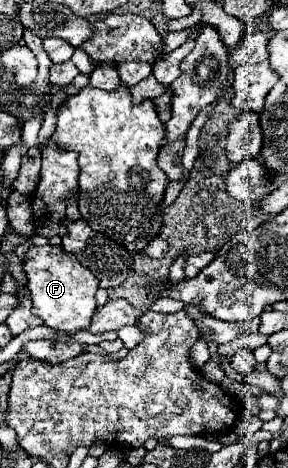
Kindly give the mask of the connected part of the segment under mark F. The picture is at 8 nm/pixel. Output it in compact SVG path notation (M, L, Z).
M51 244L31 246L25 254L23 270L29 278L27 288L31 290L33 314L39 316L45 326L61 332L75 332L91 326L91 318L97 312L95 292L99 290L99 280L91 274L91 270L81 266L73 254Z

